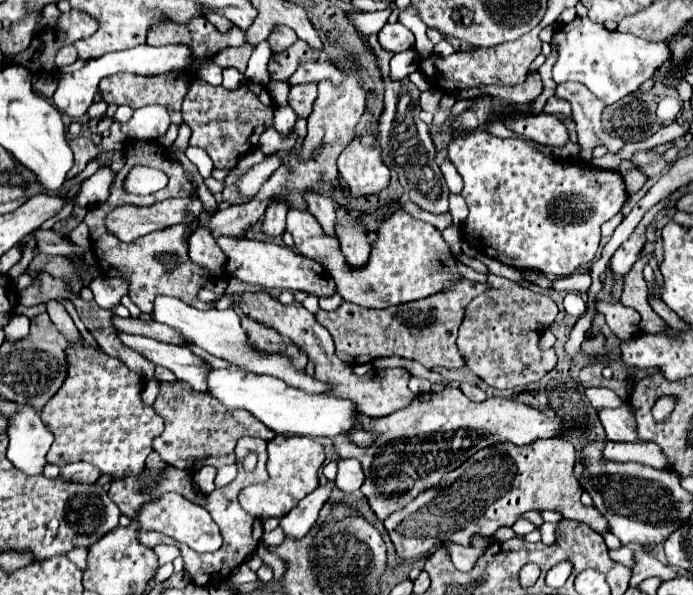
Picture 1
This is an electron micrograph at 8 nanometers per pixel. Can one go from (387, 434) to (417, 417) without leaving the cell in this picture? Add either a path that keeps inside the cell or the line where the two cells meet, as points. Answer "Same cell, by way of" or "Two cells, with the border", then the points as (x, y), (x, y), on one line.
Same cell, by way of (402, 424)

